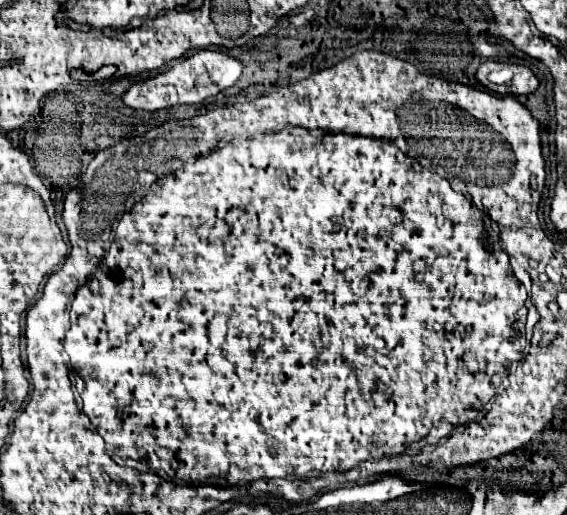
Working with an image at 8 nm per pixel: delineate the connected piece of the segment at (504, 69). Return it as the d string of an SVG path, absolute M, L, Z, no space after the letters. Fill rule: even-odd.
M485 61L477 73L477 81L487 87L489 91L495 91L503 97L519 97L529 95L539 87L539 79L535 73L525 65L513 65L513 63L495 63Z

